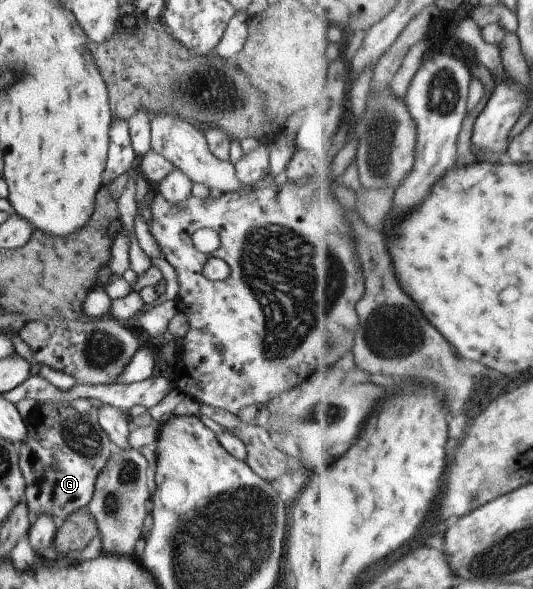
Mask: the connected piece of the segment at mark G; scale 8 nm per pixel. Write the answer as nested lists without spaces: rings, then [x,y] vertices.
[[[65,402],[36,404],[23,421],[27,434],[16,447],[18,468],[25,480],[23,498],[29,519],[32,522],[39,514],[48,513],[58,528],[68,515],[88,504],[96,477],[114,448],[109,436],[97,421],[91,420],[89,413],[79,413]]]

